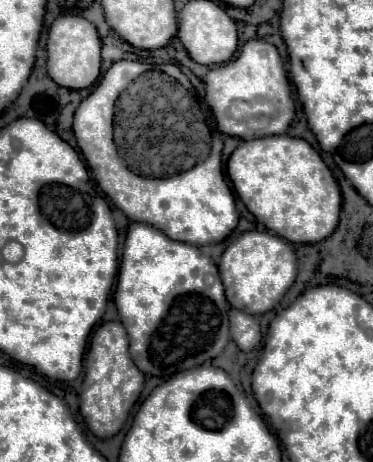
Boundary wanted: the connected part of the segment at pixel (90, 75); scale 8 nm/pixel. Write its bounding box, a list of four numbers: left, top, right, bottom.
[46,16,100,90]

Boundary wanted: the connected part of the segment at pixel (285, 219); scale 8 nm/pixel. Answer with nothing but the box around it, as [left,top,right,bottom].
[228,136,340,244]

